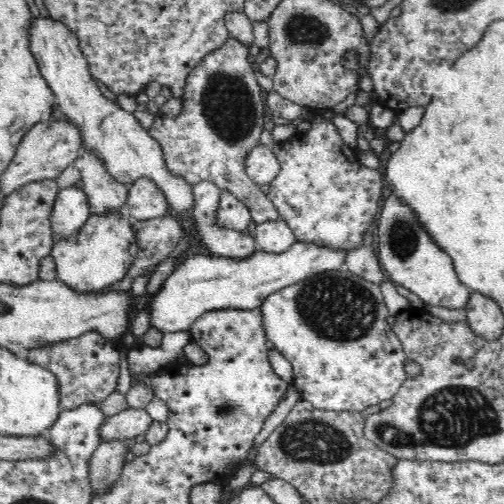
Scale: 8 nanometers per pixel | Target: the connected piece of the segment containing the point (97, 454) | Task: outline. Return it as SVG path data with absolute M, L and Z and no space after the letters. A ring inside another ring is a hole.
M104 441L94 452L89 464L89 479L94 491L103 491L122 470L129 448L122 441Z

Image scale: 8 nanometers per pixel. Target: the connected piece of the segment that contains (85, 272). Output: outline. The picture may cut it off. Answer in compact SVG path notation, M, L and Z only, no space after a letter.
M117 209L90 210L75 233L69 237L56 237L50 254L56 263L57 278L78 291L91 291L124 278L139 249L130 220L130 216Z

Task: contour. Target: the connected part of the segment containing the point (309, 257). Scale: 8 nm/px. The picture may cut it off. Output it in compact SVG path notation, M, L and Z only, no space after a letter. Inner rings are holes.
M296 241L288 250L279 251L278 254L259 249L245 257L226 255L226 258L220 258L220 255L183 254L156 290L160 291L160 294L152 304L152 326L163 334L190 331L191 324L207 312L259 308L262 300L280 287L299 282L300 279L316 275L319 271L344 269L348 251Z

